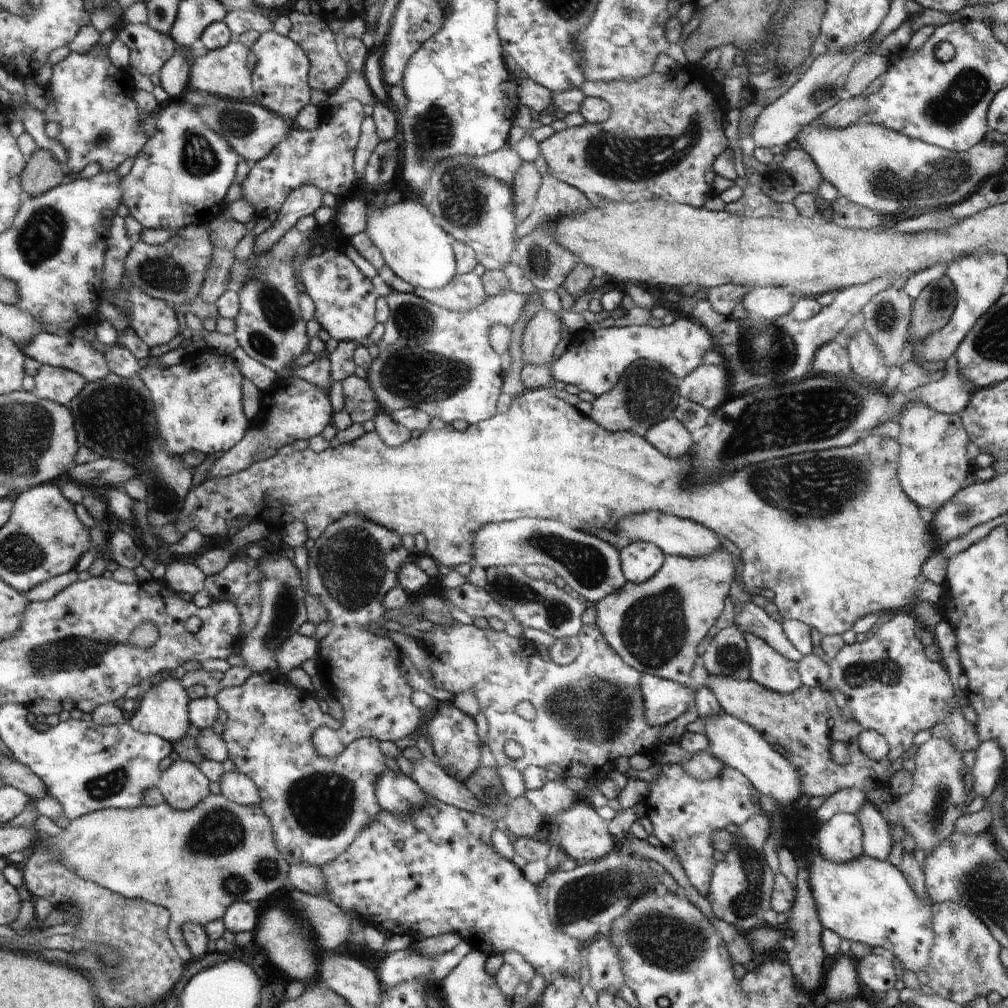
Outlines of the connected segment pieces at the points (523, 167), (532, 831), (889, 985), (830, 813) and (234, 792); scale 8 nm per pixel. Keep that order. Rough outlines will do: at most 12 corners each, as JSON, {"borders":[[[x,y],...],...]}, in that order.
{"borders":[[[534,162],[516,168],[512,195],[517,218],[524,221],[536,208],[541,175]],[[526,796],[509,805],[502,826],[517,838],[536,836],[545,821]],[[868,954],[856,974],[877,993],[892,991],[896,962]],[[844,788],[819,806],[828,822],[840,812],[856,815],[867,801],[864,792]],[[227,772],[222,793],[242,806],[259,806],[262,798],[246,774]]]}

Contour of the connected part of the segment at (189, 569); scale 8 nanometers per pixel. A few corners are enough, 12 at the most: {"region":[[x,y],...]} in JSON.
{"region":[[178,560],[164,579],[176,592],[196,596],[208,578],[196,563]]}

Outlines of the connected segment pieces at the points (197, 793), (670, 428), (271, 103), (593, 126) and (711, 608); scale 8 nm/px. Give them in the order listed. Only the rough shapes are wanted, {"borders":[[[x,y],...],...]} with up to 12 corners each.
{"borders":[[[180,759],[159,788],[174,808],[194,810],[212,796],[210,778]],[[672,416],[645,438],[670,458],[689,454],[691,433]],[[270,30],[250,52],[251,99],[296,119],[310,103],[304,50]],[[713,70],[585,80],[604,122],[539,142],[595,208],[703,208],[732,106]],[[724,547],[670,555],[596,603],[643,674],[697,693],[698,644],[736,576]]]}

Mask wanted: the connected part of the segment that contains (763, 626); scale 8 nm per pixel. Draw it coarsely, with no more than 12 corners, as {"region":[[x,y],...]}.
{"region":[[752,601],[734,613],[734,626],[761,637],[789,660],[803,655],[780,623]]}

